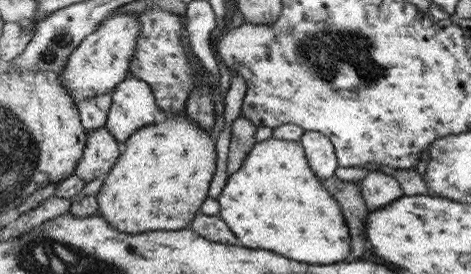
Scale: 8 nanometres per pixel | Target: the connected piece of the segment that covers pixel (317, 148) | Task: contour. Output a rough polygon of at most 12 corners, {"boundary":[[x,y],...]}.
{"boundary":[[305,131],[298,140],[308,162],[321,178],[339,168],[332,140],[317,131]]}

